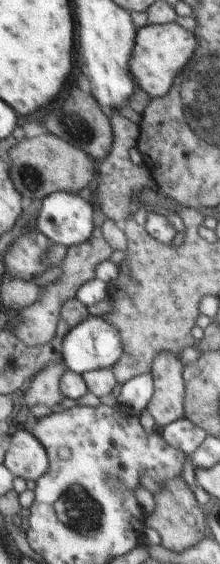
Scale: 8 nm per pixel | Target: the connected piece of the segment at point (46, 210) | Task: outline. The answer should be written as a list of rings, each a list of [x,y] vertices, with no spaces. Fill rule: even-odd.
[[[55,192],[42,199],[35,226],[55,244],[76,246],[92,236],[95,208],[78,193]]]

